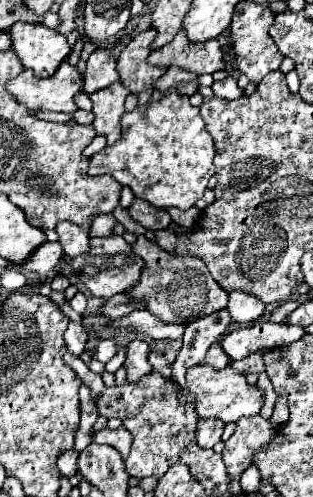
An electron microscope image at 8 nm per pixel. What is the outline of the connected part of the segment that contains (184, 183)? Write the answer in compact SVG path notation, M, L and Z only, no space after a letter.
M177 88L165 92L153 90L145 106L123 114L121 128L123 134L113 146L89 158L89 172L93 176L113 176L119 184L129 186L137 198L155 208L177 206L179 210L189 210L203 196L209 178L215 174L215 144L199 108L189 102L189 96L179 94Z

